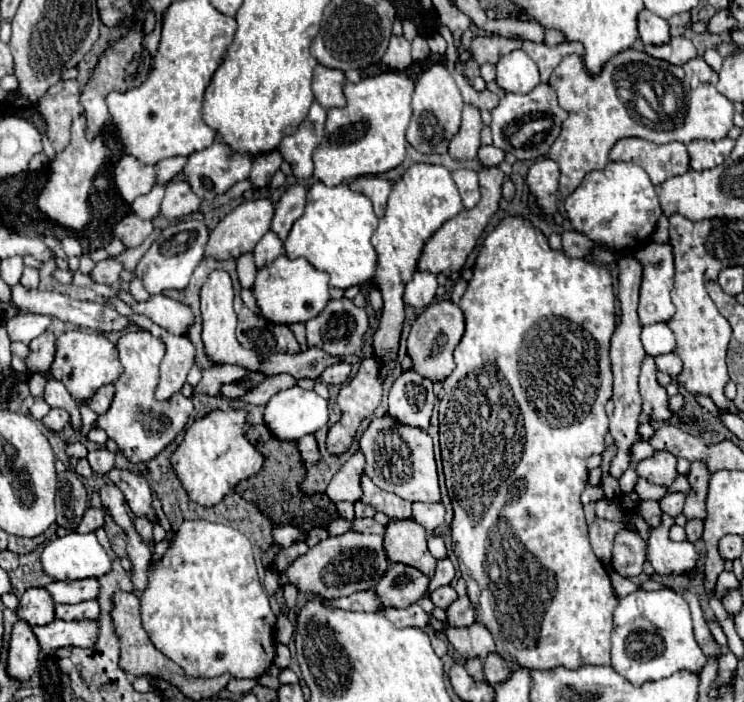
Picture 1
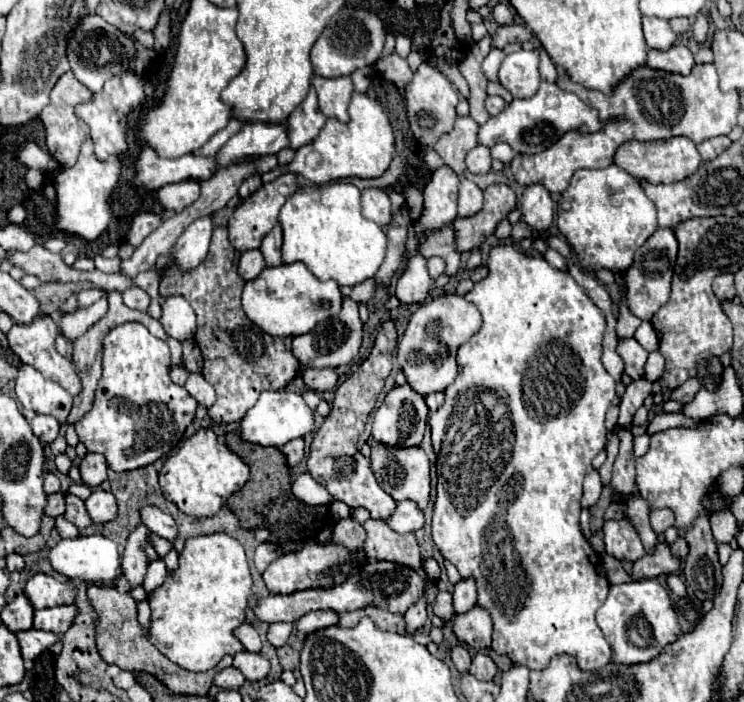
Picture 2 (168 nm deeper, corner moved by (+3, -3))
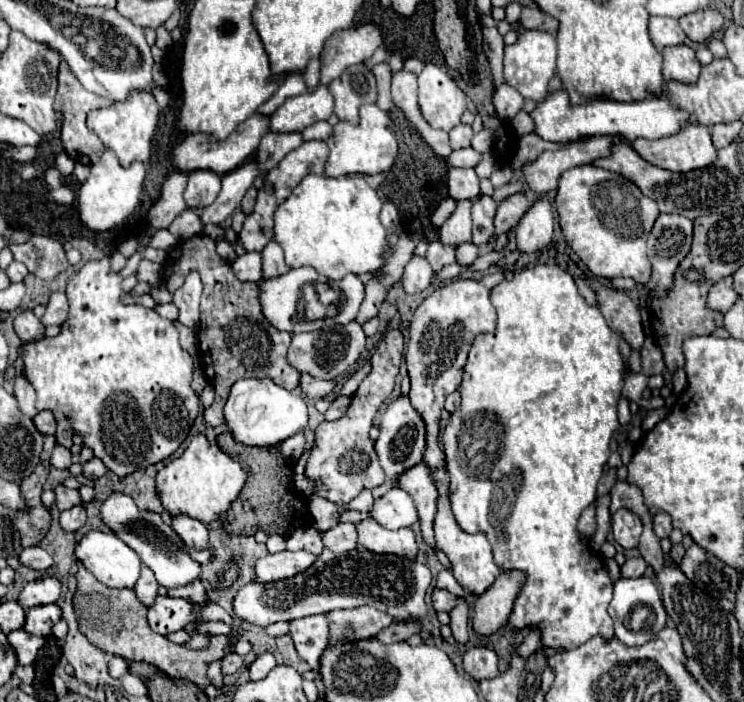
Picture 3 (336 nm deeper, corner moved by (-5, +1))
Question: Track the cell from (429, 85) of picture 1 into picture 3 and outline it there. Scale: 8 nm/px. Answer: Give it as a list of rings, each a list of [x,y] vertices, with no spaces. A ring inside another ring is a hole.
[[[426,64],[418,74],[418,102],[426,122],[446,132],[460,124],[460,116],[466,110],[466,94],[436,64]]]

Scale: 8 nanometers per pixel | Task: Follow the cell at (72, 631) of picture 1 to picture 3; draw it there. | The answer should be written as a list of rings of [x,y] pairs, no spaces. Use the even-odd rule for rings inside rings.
[[[14,630],[6,638],[8,638],[10,648],[14,650],[20,666],[32,664],[34,658],[36,658],[36,654],[38,654],[38,650],[44,644],[42,636],[32,636],[32,634],[26,634],[24,630]]]

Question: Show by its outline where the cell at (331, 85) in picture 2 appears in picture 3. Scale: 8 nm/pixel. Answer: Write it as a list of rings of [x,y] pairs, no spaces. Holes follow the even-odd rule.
[[[348,66],[334,82],[328,84],[334,96],[334,114],[340,120],[358,124],[358,108],[362,104],[376,104],[376,86],[370,72],[360,66]]]

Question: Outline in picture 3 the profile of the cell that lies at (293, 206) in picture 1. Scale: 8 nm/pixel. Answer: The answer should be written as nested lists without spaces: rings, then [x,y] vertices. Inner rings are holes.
[[[270,240],[266,244],[266,248],[262,250],[262,278],[276,278],[276,276],[282,276],[286,274],[286,270],[290,270],[284,262],[284,252],[282,248]]]

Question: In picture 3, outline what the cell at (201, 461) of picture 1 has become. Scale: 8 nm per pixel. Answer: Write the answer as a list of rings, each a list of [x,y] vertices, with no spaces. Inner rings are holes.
[[[202,434],[194,436],[184,454],[178,460],[172,458],[156,476],[158,496],[164,510],[170,516],[186,514],[204,524],[214,522],[230,508],[230,504],[238,498],[244,482],[246,472],[242,470],[242,466],[226,456],[216,444],[210,444]]]

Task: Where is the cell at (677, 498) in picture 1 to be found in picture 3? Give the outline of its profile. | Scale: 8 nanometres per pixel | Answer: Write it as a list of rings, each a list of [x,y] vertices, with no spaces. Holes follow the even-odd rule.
[[[660,512],[652,518],[652,526],[654,526],[654,532],[658,538],[668,538],[670,532],[672,532],[672,520],[666,512]]]

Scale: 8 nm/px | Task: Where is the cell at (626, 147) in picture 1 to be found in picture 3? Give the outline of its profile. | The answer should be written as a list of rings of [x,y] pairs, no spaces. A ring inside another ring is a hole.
[[[692,124],[684,130],[680,130],[678,134],[670,136],[670,138],[658,138],[658,140],[646,140],[646,138],[638,138],[632,142],[632,148],[650,164],[660,166],[664,170],[672,170],[672,172],[690,172],[690,170],[698,170],[698,168],[706,168],[708,164],[712,164],[718,154],[716,148],[712,144],[712,136],[710,136],[710,128],[708,126],[700,126],[700,124]]]

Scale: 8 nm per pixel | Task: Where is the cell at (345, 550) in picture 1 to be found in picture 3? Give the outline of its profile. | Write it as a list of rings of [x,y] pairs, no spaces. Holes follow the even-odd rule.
[[[298,550],[298,552],[278,552],[278,554],[268,554],[264,558],[258,558],[258,562],[254,564],[254,572],[260,584],[264,582],[276,582],[276,580],[284,580],[290,578],[298,572],[304,572],[312,562],[316,560],[314,554]]]

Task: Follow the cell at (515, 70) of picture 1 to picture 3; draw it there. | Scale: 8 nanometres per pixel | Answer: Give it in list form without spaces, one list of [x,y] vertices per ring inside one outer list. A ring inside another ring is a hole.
[[[522,30],[514,44],[504,46],[504,80],[524,98],[542,102],[548,94],[548,82],[556,74],[556,36],[546,30]]]

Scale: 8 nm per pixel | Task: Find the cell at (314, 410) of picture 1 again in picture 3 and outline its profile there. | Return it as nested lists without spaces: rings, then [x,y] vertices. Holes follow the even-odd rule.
[[[242,378],[230,388],[224,420],[236,442],[246,446],[276,446],[288,436],[302,432],[308,422],[308,408],[298,392],[288,392],[270,378]]]

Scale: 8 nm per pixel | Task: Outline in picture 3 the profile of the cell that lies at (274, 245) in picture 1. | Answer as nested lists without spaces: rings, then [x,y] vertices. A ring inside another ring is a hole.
[[[246,252],[232,262],[234,274],[242,282],[260,282],[262,280],[262,256],[258,252]]]

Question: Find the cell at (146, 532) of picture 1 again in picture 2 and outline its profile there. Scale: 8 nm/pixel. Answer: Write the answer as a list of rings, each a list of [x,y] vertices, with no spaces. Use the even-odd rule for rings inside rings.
[[[140,524],[126,542],[126,550],[122,556],[122,572],[130,582],[130,586],[142,584],[146,574],[148,562],[146,562],[146,552],[142,550],[142,542],[146,542],[146,536],[148,536],[148,528]]]

